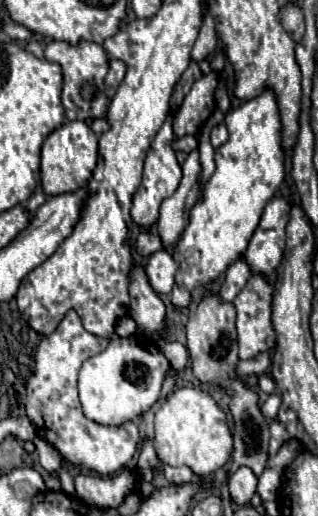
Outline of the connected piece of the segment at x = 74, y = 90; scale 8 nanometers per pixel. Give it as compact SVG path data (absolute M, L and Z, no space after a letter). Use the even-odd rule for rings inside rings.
M50 41L46 45L46 61L58 63L64 73L64 87L62 87L62 103L66 109L68 119L98 119L104 117L108 111L108 95L104 87L104 77L108 73L108 55L102 45L86 43L70 45L64 41Z

